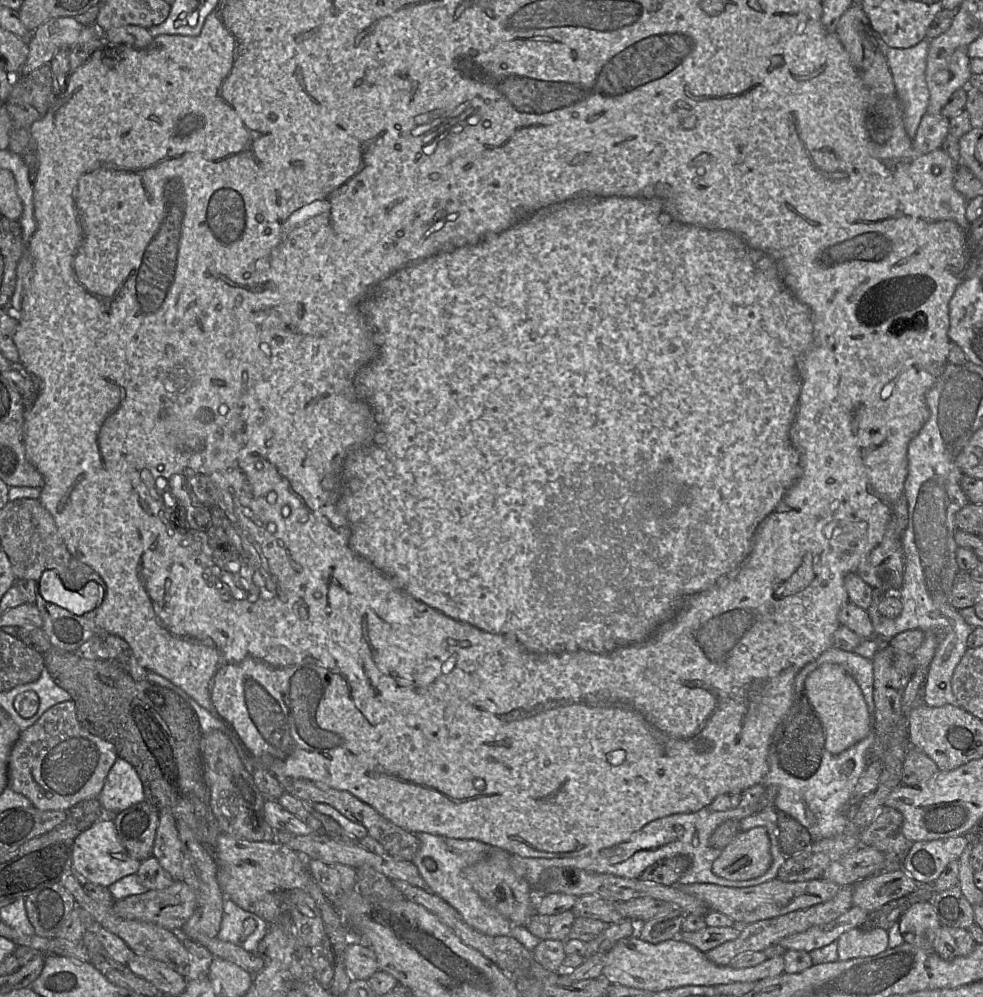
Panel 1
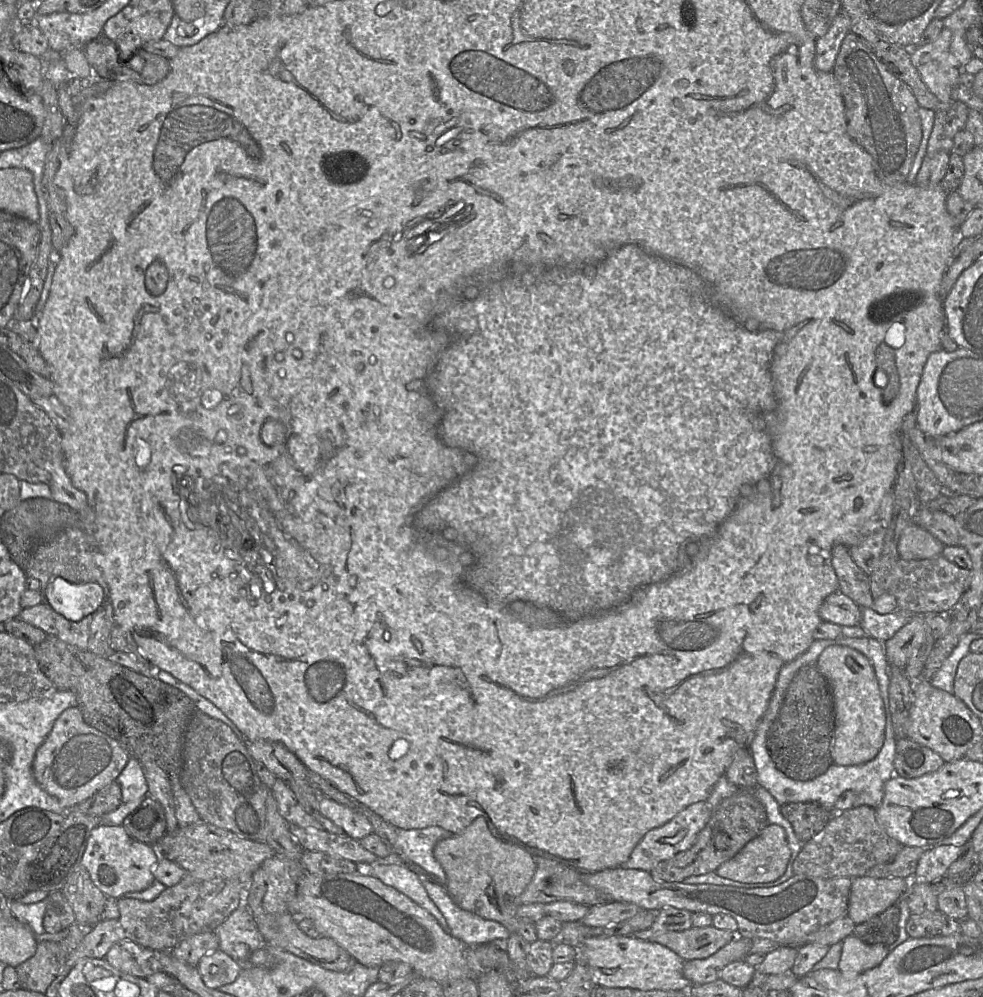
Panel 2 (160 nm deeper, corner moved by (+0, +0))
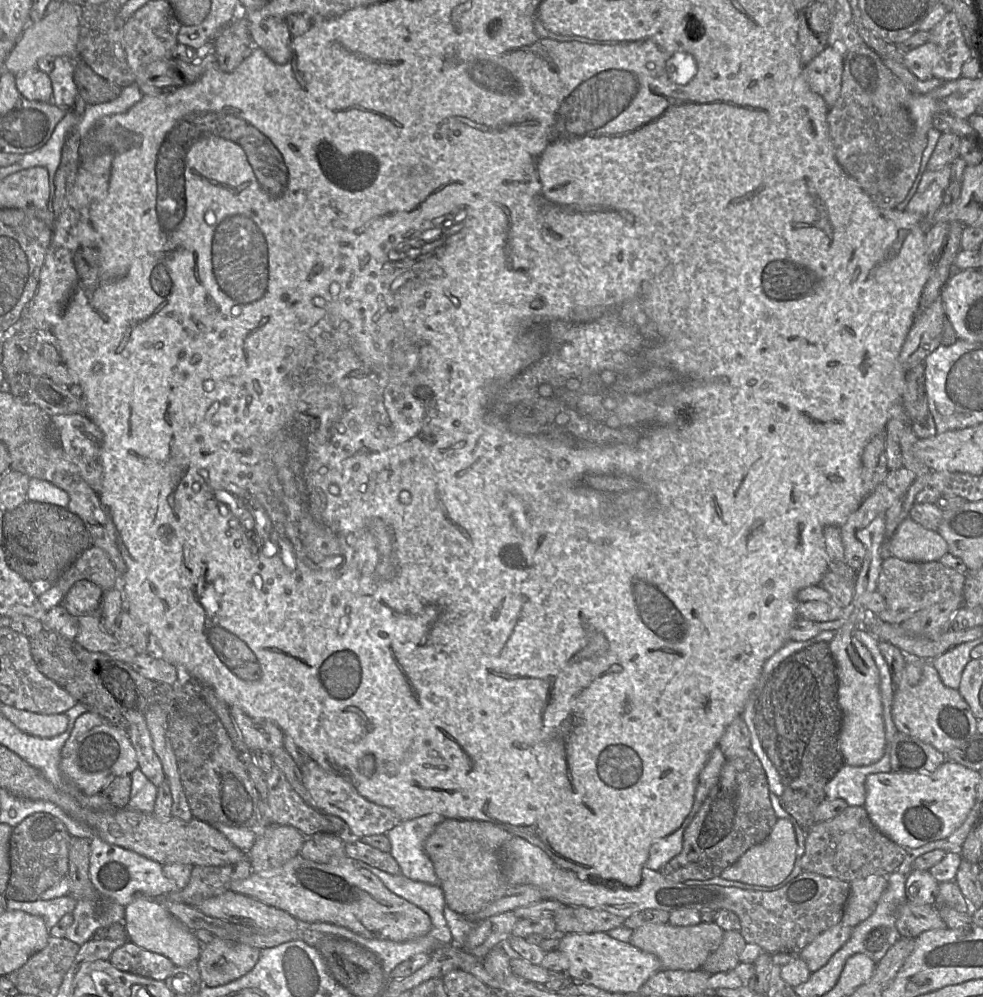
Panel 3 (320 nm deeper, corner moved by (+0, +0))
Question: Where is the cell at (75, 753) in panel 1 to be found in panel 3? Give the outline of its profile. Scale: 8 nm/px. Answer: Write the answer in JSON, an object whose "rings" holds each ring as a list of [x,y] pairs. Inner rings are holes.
{"rings":[[[85,711],[74,722],[61,750],[60,770],[64,778],[85,795],[101,792],[114,778],[130,775],[138,768],[137,755],[127,729],[109,723],[97,713]]]}

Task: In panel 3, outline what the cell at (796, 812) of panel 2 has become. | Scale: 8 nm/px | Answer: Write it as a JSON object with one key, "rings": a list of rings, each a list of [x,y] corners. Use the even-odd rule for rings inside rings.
{"rings":[[[814,643],[784,659],[770,673],[763,672],[754,711],[754,726],[760,743],[780,775],[783,785],[781,805],[807,831],[815,824],[816,807],[826,800],[825,785],[845,765],[839,747],[842,712],[838,704],[837,669],[829,643]]]}

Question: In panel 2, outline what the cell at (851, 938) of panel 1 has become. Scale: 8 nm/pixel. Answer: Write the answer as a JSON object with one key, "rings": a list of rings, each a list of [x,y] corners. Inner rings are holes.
{"rings":[[[854,935],[845,937],[838,970],[847,979],[878,966],[889,954],[884,944],[866,944]]]}

